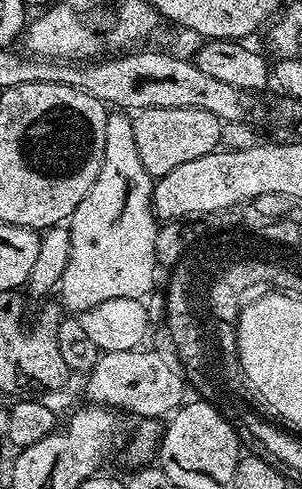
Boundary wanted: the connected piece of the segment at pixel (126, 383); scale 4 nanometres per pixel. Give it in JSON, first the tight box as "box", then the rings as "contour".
{"box":[87,350,189,420],"contour":[[[121,350],[104,352],[99,356],[99,365],[87,380],[87,396],[92,405],[106,406],[112,410],[124,408],[135,418],[159,420],[172,415],[184,403],[183,395],[189,392],[183,364],[174,351],[167,350],[162,356],[159,352],[144,350]]]}

